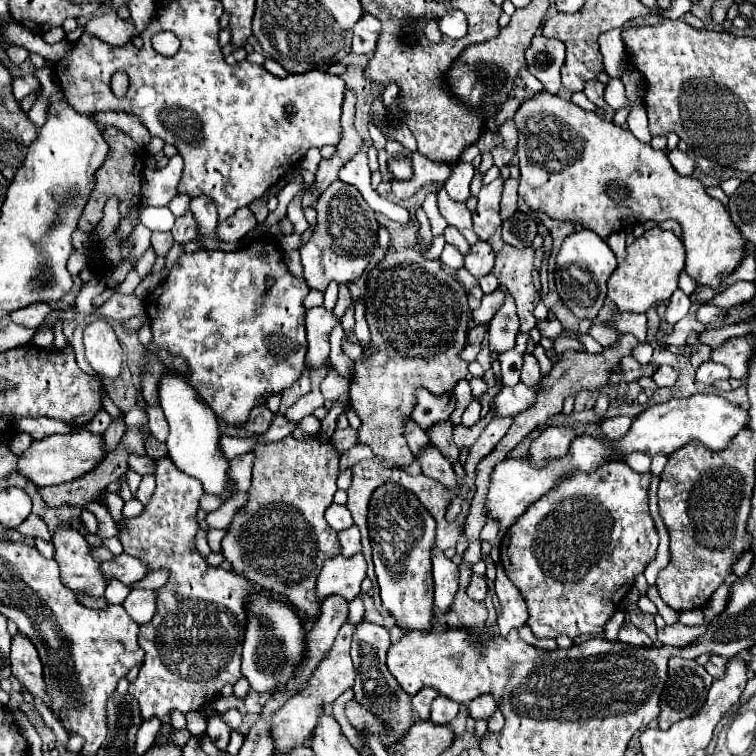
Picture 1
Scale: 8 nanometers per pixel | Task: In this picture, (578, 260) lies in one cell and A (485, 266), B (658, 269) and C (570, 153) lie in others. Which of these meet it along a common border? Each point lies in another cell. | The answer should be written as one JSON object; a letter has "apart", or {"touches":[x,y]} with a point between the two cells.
{"A":"apart","B":{"touches":[609,278]},"C":{"touches":[597,234]}}

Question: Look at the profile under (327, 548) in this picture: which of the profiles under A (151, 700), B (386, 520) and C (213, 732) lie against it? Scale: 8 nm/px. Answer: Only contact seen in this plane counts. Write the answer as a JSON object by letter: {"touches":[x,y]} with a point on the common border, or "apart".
{"A":{"touches":[246,578]},"B":"apart","C":"apart"}

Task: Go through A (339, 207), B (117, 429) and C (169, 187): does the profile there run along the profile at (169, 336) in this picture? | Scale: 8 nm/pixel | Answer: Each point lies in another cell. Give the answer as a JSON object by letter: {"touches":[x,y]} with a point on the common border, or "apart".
{"A":{"touches":[306,283]},"B":"apart","C":"apart"}

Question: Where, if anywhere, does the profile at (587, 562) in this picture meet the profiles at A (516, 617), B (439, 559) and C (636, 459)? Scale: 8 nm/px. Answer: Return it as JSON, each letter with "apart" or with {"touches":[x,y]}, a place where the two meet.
{"A":{"touches":[517,589]},"B":"apart","C":{"touches":[634,469]}}

